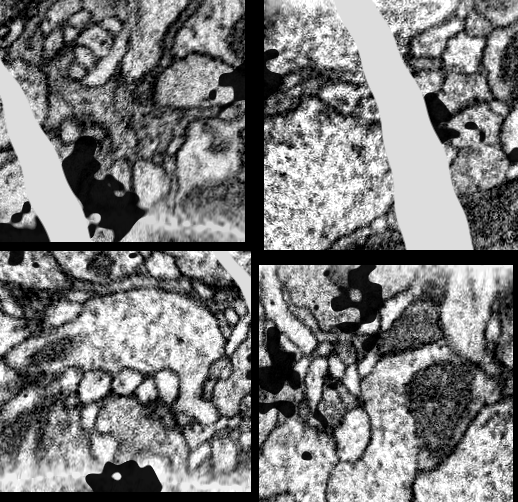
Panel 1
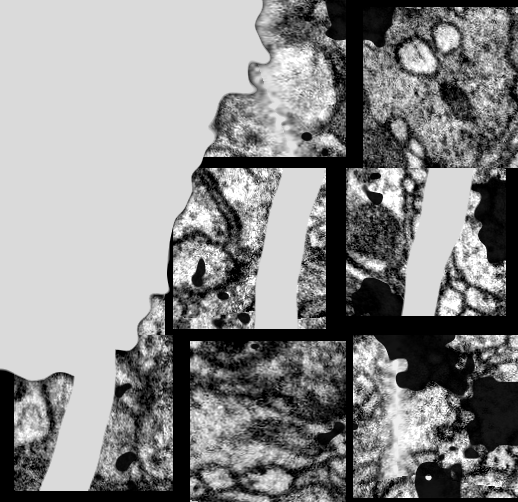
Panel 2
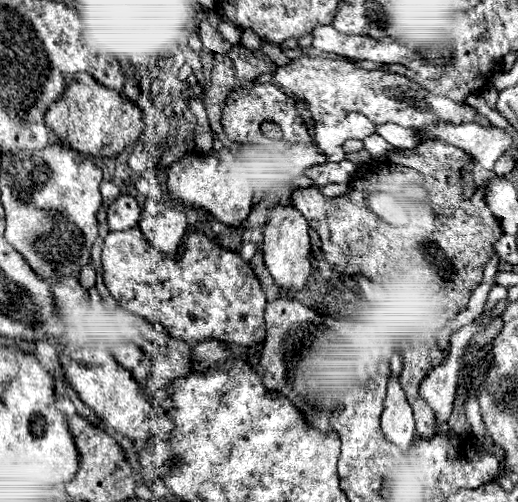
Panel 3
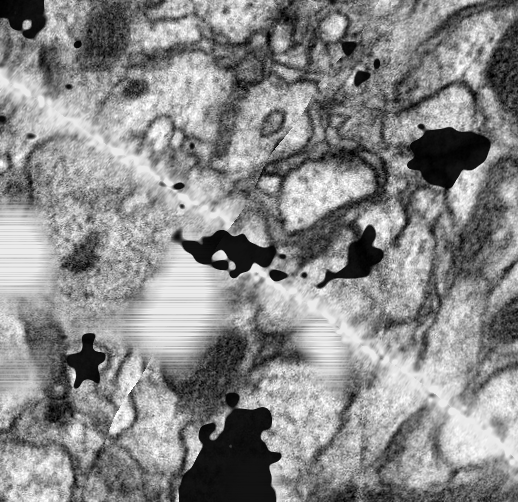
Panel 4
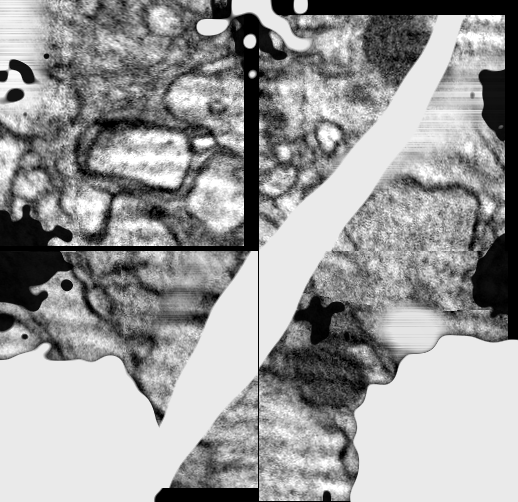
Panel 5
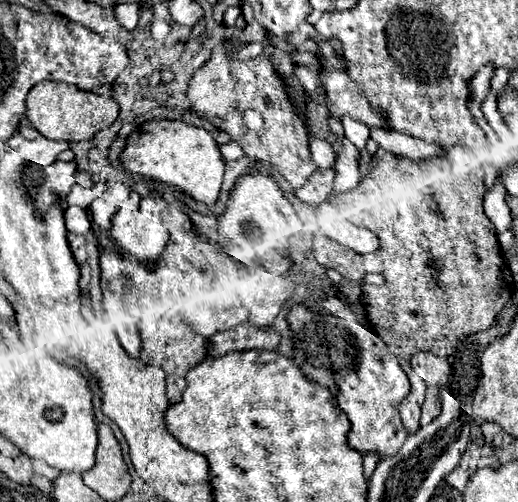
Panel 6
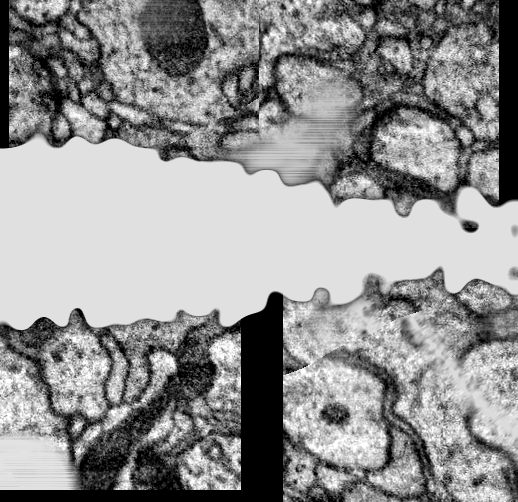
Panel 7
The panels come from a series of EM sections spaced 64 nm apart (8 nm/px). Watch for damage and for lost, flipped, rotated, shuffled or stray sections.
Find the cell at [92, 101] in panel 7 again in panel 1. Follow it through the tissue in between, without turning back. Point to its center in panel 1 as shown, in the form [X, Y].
[125, 382]

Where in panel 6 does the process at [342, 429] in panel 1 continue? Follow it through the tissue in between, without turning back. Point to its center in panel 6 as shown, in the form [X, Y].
[411, 411]

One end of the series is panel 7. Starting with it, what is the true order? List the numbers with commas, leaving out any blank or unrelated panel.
7, 6, 5, 4, 3, 2, 1

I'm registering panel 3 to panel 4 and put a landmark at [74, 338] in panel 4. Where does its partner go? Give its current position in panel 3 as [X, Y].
[448, 364]

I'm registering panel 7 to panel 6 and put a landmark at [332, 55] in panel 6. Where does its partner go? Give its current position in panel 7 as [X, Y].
[88, 42]

